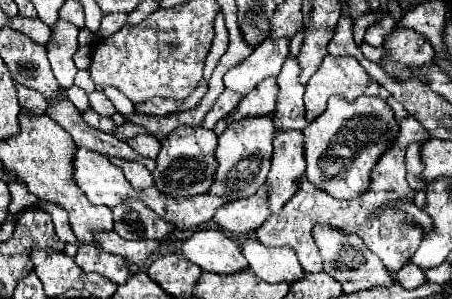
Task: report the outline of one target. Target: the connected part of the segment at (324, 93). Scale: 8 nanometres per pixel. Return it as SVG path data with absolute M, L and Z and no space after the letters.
M327 55L327 57L323 59L321 67L317 69L317 73L315 73L315 75L309 79L309 83L307 83L307 91L305 91L307 119L309 119L309 121L317 119L317 117L325 111L327 99L333 97L333 95L343 97L343 99L349 101L349 103L355 101L355 99L361 97L361 95L377 95L377 97L381 97L381 99L389 99L389 97L391 97L387 89L383 89L377 81L373 81L373 79L367 75L367 71L359 65L357 59L353 59L353 57L333 57L333 55Z

